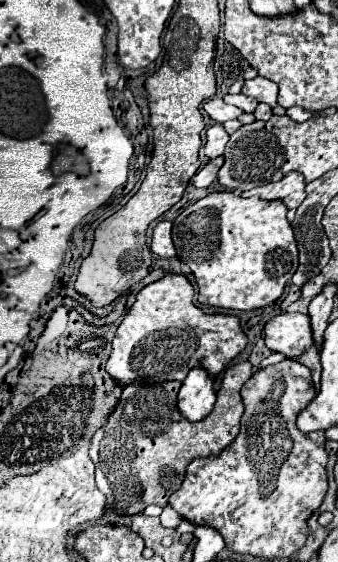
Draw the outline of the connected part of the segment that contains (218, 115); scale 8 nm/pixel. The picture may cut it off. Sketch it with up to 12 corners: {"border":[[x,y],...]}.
{"border":[[221,98],[207,100],[203,110],[211,120],[223,124],[239,118],[237,106],[225,104]]}

